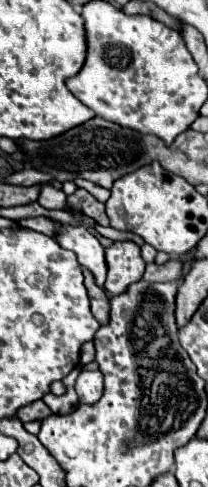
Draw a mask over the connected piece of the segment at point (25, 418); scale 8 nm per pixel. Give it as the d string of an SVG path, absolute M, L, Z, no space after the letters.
M35 400L35 402L31 402L31 404L27 404L27 406L21 406L19 408L19 412L17 412L17 416L21 418L21 422L29 422L29 420L43 420L45 416L49 416L51 414L51 410L45 406L45 402L43 400Z

